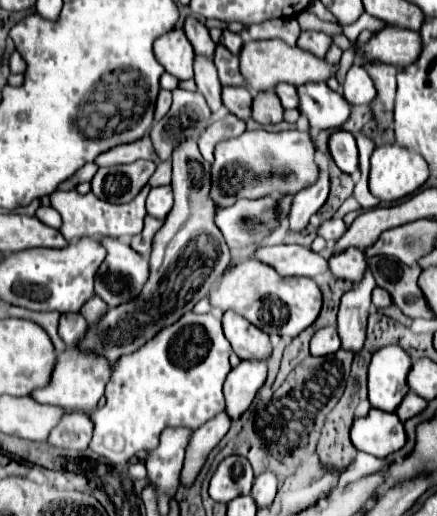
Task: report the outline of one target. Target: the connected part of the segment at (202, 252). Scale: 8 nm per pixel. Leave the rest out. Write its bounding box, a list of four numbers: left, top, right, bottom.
[78,138,230,362]

